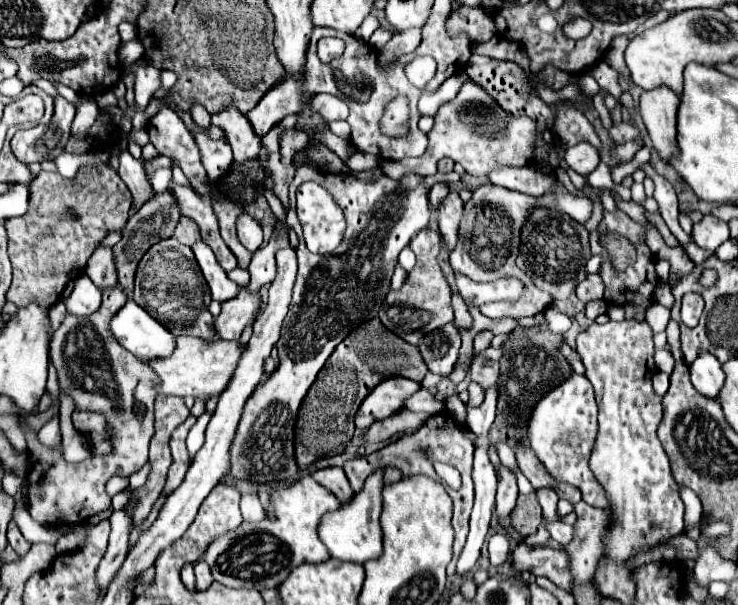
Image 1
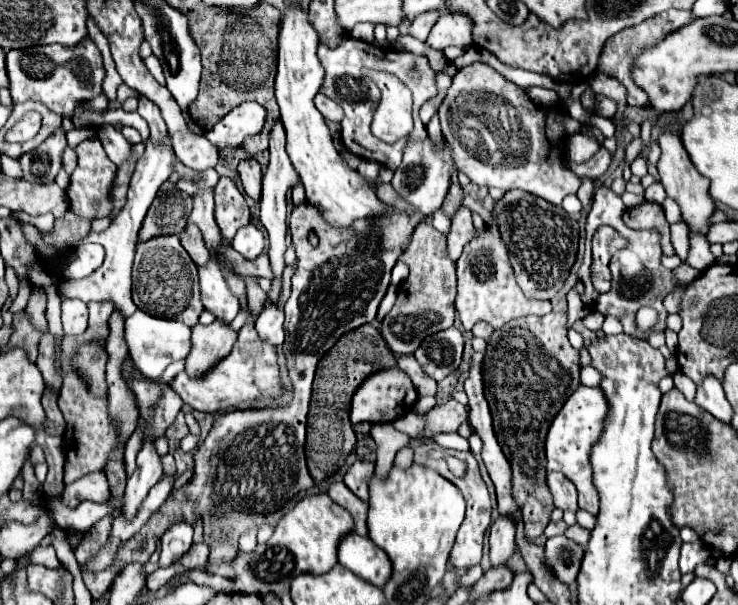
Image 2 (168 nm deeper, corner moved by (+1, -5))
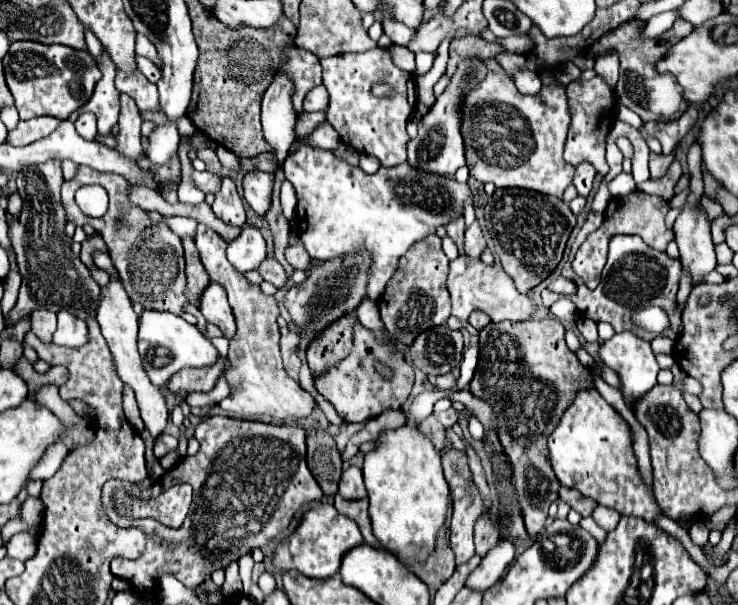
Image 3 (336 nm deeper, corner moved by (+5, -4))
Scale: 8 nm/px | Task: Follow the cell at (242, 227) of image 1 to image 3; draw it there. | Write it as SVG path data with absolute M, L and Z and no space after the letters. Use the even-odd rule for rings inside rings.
M244 226L240 236L228 244L228 260L238 272L256 270L256 266L266 258L266 242L258 228Z

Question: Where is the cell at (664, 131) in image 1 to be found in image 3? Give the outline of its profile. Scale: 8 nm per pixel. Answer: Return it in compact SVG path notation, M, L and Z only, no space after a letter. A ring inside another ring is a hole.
M702 202L684 204L674 222L674 240L680 248L680 260L690 270L692 284L716 268L714 244L710 238L710 216Z

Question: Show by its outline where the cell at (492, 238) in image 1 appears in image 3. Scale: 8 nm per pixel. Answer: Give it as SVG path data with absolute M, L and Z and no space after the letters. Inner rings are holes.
M458 256L450 262L448 290L452 296L452 316L456 316L460 322L468 322L468 316L476 310L486 312L492 322L530 320L536 314L536 304L516 290L512 278L502 270L500 260L494 260L494 264L490 266L480 258Z

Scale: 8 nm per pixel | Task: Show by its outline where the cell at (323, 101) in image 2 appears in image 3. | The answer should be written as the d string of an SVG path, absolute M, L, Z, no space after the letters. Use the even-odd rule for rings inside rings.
M316 86L314 90L310 90L310 94L306 94L306 98L304 98L306 112L318 112L318 110L326 110L326 108L328 108L328 92L324 86Z

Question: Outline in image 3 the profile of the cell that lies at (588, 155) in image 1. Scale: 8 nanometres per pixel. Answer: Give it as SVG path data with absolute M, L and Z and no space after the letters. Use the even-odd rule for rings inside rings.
M592 78L592 80L576 80L570 82L566 86L566 94L568 94L568 106L570 106L570 116L572 116L572 124L568 128L568 138L566 138L566 148L564 148L564 160L572 166L578 166L580 162L590 162L594 164L596 172L606 176L608 174L608 164L604 158L606 152L606 136L610 126L616 120L616 102L614 102L614 92L610 90L610 86L600 78Z

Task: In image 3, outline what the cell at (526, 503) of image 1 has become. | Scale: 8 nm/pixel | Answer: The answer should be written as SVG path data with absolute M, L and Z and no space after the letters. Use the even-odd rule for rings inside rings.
M556 318L498 322L480 330L480 358L470 392L488 402L496 414L500 444L514 470L512 480L526 530L536 538L546 524L548 508L558 500L560 482L548 460L546 438L558 424L562 412L582 388L592 388L590 370L580 364L564 342L564 326Z

